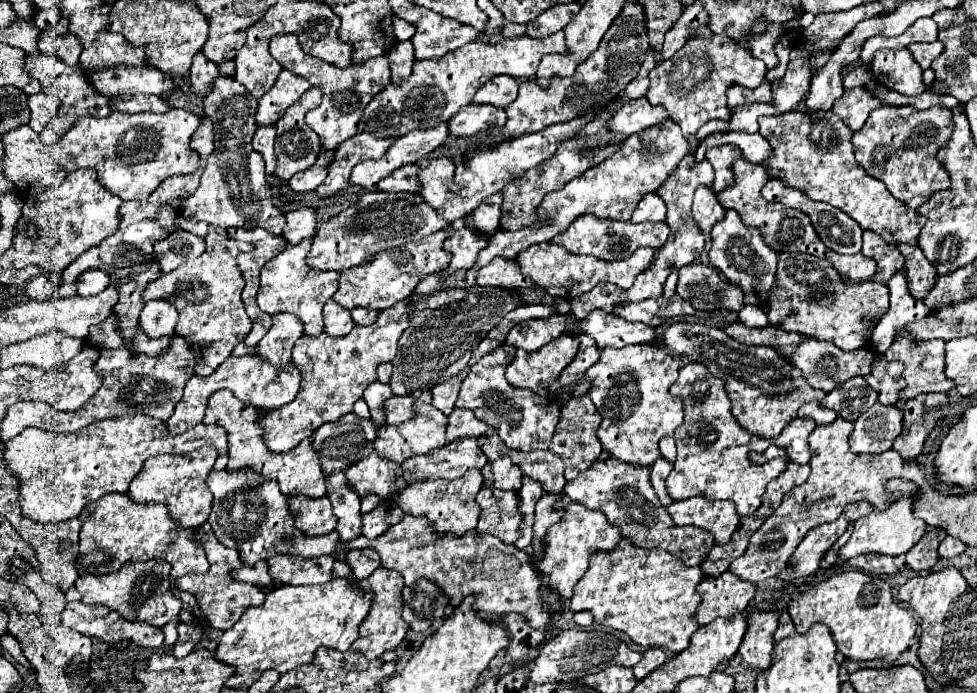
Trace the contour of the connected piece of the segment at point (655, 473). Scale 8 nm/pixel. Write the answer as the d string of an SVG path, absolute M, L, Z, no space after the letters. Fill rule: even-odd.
M658 458L658 460L650 466L650 482L652 482L654 492L658 494L658 498L660 498L660 502L662 502L664 508L668 508L668 506L672 504L672 498L668 496L668 492L666 492L666 488L664 488L664 482L666 482L670 470L672 470L672 464L670 464L668 460L664 460L664 458Z

